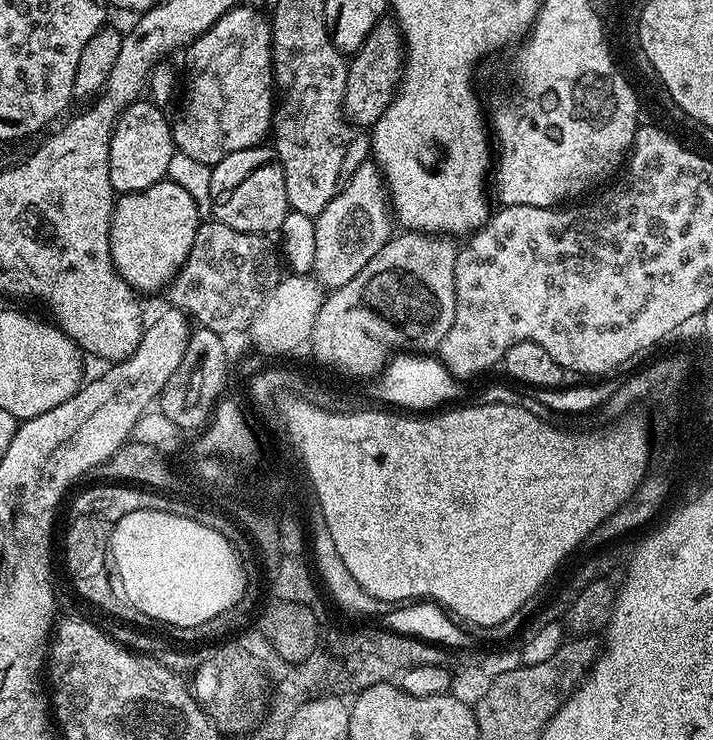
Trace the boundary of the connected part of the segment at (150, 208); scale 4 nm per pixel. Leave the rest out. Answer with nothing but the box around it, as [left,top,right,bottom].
[110,178,201,294]

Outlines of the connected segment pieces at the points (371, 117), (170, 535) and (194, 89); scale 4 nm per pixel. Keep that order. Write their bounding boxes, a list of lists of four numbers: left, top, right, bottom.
[[344,18,404,126],[110,510,246,629],[171,8,274,164]]

